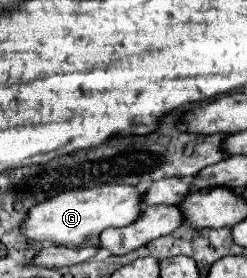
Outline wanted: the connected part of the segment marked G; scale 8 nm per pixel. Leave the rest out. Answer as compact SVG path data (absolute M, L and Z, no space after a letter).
M103 184L89 190L67 190L37 206L33 206L23 222L23 232L31 240L55 242L59 246L83 246L87 240L99 236L105 228L133 224L143 212L143 190L137 186Z

